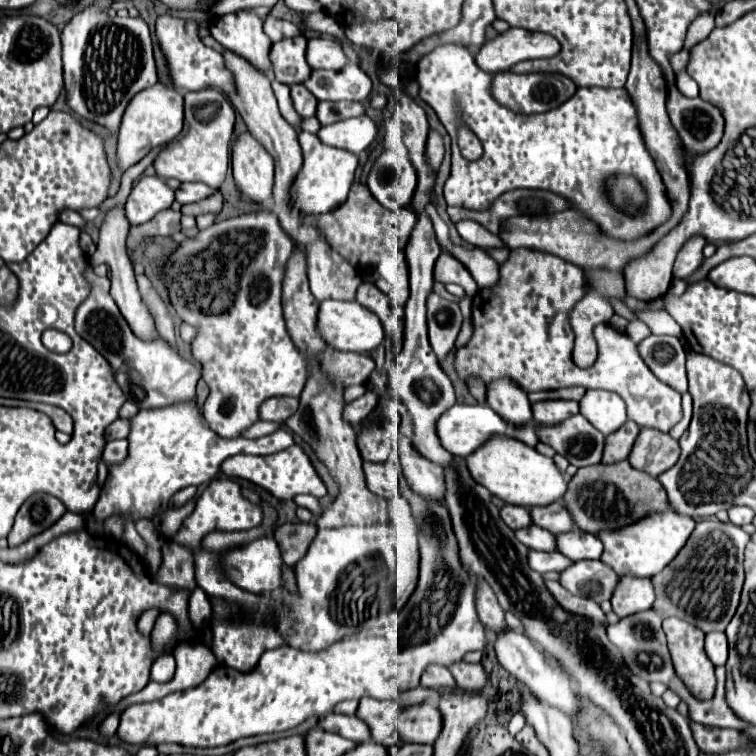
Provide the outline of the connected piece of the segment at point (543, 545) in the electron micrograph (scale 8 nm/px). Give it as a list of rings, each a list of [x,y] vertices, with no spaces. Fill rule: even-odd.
[[[538,525],[518,529],[516,539],[534,551],[556,551],[556,535],[552,535],[548,529],[540,529]]]

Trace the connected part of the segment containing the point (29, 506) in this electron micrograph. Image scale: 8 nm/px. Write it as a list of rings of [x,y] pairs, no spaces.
[[[36,493],[36,495],[28,497],[26,503],[20,507],[20,511],[16,515],[16,523],[8,535],[10,547],[18,547],[24,541],[28,541],[30,537],[52,527],[52,523],[56,523],[56,519],[60,519],[60,515],[64,515],[64,511],[66,511],[66,507],[52,495]]]

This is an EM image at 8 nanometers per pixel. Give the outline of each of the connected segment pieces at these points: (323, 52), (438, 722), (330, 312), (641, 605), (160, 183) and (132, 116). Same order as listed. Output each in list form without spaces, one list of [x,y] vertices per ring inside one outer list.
[[[314,37],[308,41],[308,65],[312,69],[330,69],[340,71],[350,59],[346,57],[342,45],[332,37]]]
[[[422,703],[402,711],[398,721],[398,733],[404,743],[428,743],[432,745],[442,731],[442,715],[430,705]]]
[[[322,301],[320,303],[320,335],[328,339],[328,345],[336,351],[354,351],[354,353],[368,353],[376,349],[384,341],[384,327],[380,319],[360,305],[358,301]]]
[[[620,577],[620,583],[616,585],[612,597],[612,609],[618,617],[628,617],[652,609],[654,601],[656,601],[656,593],[650,579]]]
[[[158,175],[142,177],[126,201],[126,217],[132,225],[142,225],[150,221],[158,211],[168,209],[174,203],[174,189]]]
[[[156,83],[128,105],[128,111],[124,113],[120,133],[118,133],[118,165],[120,169],[128,169],[130,165],[138,163],[152,147],[170,143],[180,131],[182,131],[182,121],[184,121],[184,97],[182,93],[174,91],[172,87],[166,87],[162,83]]]

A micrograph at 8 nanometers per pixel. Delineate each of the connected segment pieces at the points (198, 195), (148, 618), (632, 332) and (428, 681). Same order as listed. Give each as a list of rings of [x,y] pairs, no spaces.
[[[182,183],[180,189],[176,191],[176,201],[180,201],[182,205],[186,203],[196,203],[200,199],[206,199],[210,195],[214,195],[216,189],[204,185],[204,183]]]
[[[152,608],[144,612],[137,622],[138,630],[143,635],[149,636],[160,613],[160,610],[157,608]]]
[[[634,319],[634,321],[630,321],[630,323],[628,323],[628,337],[630,337],[632,341],[640,343],[640,341],[642,341],[642,339],[646,339],[648,335],[650,335],[650,327],[648,327],[644,321]]]
[[[428,665],[422,673],[422,687],[432,689],[454,689],[456,681],[450,675],[450,671],[442,665]]]

